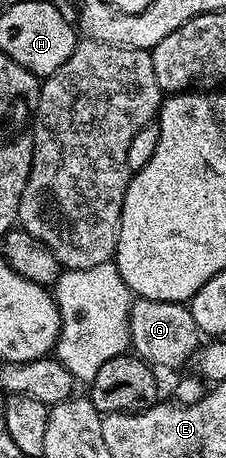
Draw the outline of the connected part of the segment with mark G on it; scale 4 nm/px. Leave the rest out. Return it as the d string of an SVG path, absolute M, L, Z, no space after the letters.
M136 299L129 314L129 330L134 355L159 370L181 367L201 347L199 327L193 322L193 314L186 303Z

